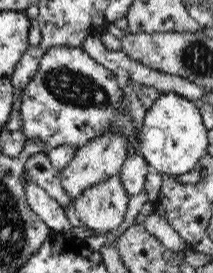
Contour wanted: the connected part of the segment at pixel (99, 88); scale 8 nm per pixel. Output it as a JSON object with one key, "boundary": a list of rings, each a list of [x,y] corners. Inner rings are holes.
{"boundary":[[[53,47],[41,55],[35,75],[21,87],[21,132],[33,142],[41,142],[44,153],[65,144],[77,151],[88,141],[115,132],[117,136],[125,136],[128,158],[141,151],[139,131],[135,131],[125,99],[114,71],[97,63],[82,48]]]}

